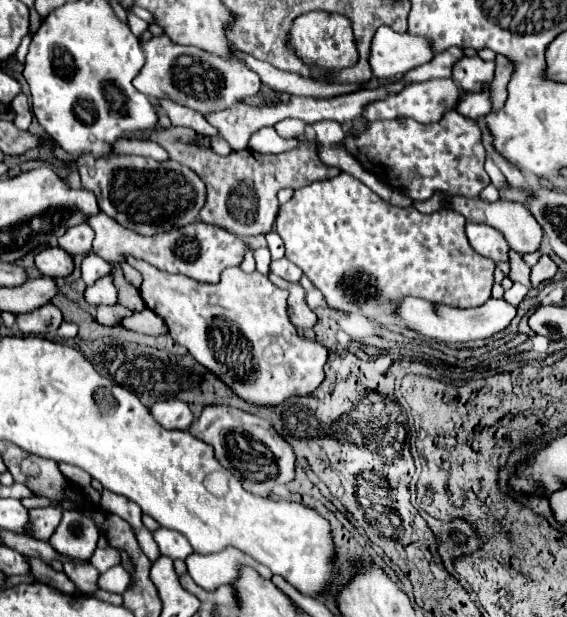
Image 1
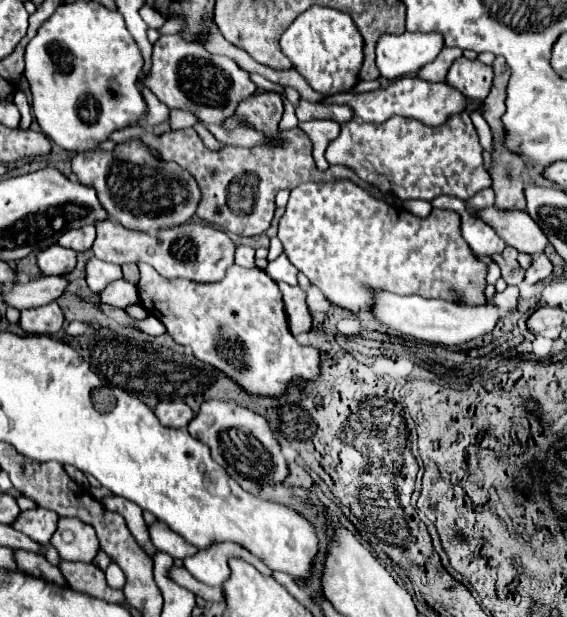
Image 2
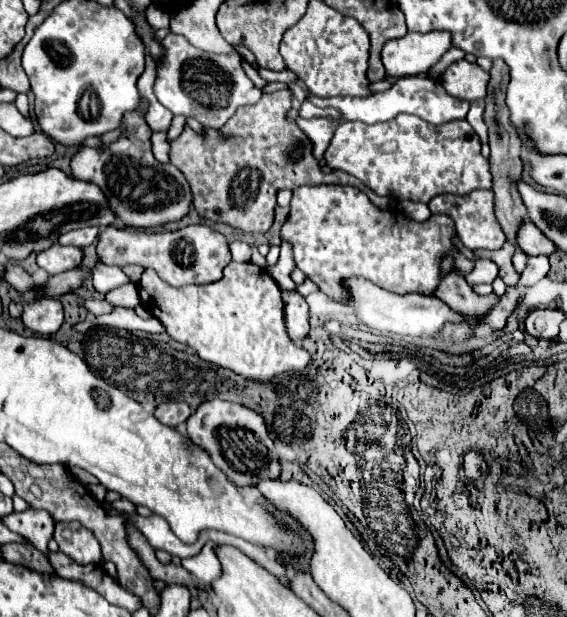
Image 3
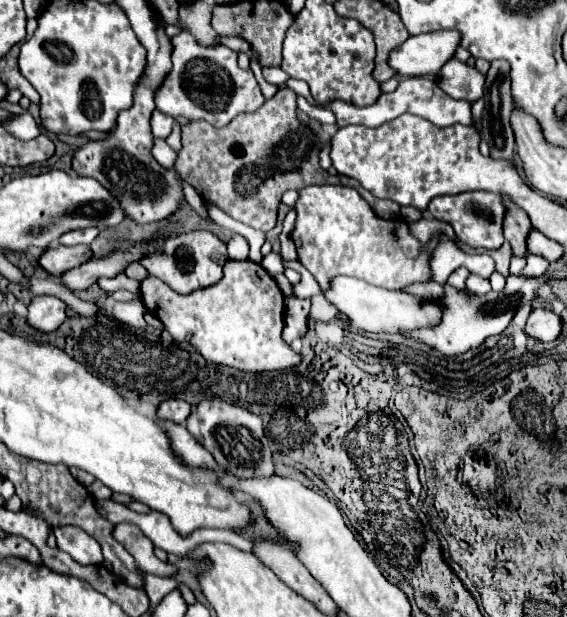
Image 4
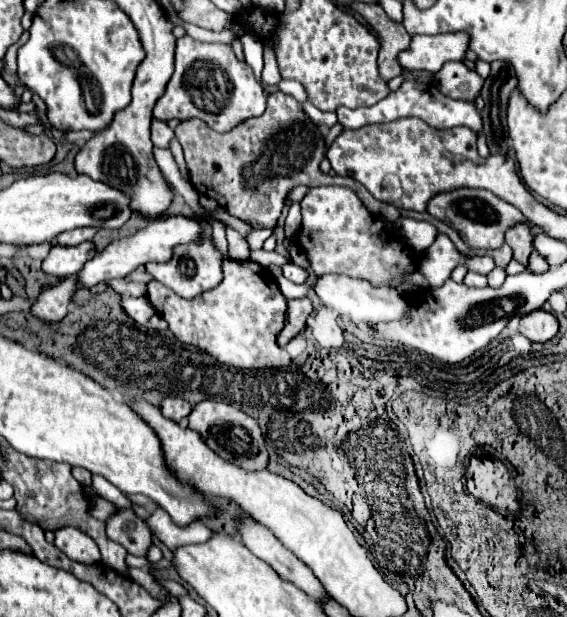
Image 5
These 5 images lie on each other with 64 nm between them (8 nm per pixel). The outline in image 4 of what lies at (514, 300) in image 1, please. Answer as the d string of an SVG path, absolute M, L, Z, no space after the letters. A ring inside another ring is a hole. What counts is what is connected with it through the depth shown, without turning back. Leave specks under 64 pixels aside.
M458 268L458 270L454 270L454 272L450 274L450 278L448 278L448 282L446 282L446 284L450 284L450 286L456 286L456 288L462 288L462 290L464 290L466 288L465 281L469 275L470 272L468 272L466 268ZM420 282L420 284L410 284L406 288L402 288L408 294L420 296L420 298L430 298L430 300L440 300L444 296L444 286L436 284L436 282Z

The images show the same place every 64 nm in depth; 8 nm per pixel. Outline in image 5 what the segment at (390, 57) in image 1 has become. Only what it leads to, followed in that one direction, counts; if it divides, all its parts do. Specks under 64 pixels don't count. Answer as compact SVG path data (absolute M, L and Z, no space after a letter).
M466 32L414 36L408 50L400 54L400 66L408 70L438 72L446 62L464 60L470 36Z

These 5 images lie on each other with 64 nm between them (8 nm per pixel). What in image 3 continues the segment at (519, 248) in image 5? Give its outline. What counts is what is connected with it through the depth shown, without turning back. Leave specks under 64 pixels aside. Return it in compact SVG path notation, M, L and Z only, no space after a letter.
M494 60L492 68L490 68L490 82L488 82L488 92L484 102L486 102L486 110L484 110L484 122L488 126L488 144L490 144L490 166L492 166L492 174L494 174L494 194L496 194L496 216L498 222L506 234L506 240L518 248L516 244L516 232L522 226L524 220L528 220L528 212L524 208L524 202L520 200L514 180L520 178L522 174L522 160L520 160L520 152L522 152L522 142L518 138L518 132L514 128L514 124L510 122L510 110L506 106L506 86L510 82L508 76L508 66L504 60Z

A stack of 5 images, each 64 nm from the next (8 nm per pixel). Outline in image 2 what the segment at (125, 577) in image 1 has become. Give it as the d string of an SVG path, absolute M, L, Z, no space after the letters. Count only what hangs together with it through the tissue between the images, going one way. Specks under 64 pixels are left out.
M114 562L106 568L106 580L108 580L108 584L110 584L112 588L122 588L124 582L126 582L124 572L122 572L122 570L118 568L118 564L114 564Z

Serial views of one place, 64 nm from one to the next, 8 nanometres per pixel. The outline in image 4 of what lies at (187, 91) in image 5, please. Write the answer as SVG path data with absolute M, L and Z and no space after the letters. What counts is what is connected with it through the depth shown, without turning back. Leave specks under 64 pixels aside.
M190 32L172 38L174 68L166 76L162 88L156 92L156 110L172 118L184 116L188 120L208 120L216 128L228 126L242 112L256 112L264 104L264 96L254 78L254 72L242 70L236 62L236 52L216 44L202 46Z

